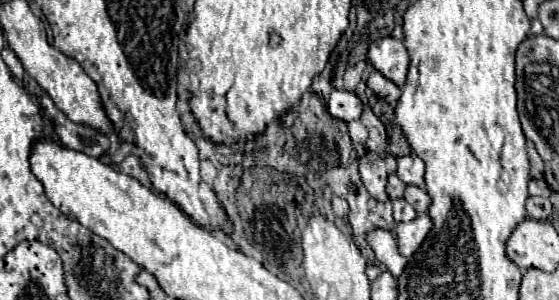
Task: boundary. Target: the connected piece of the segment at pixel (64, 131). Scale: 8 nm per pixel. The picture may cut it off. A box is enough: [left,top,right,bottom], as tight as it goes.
[40,93,110,157]

